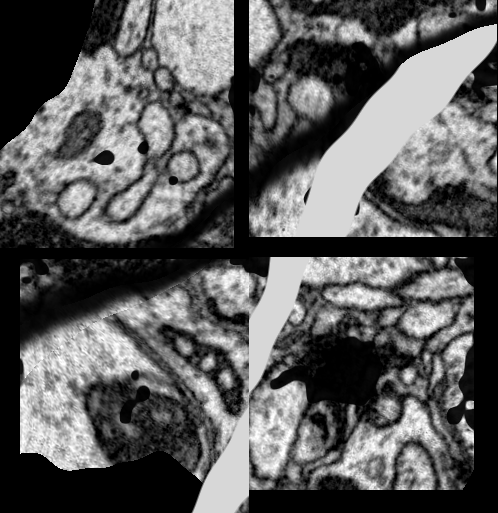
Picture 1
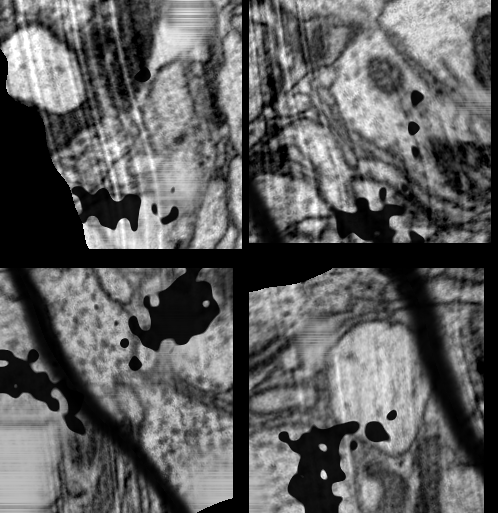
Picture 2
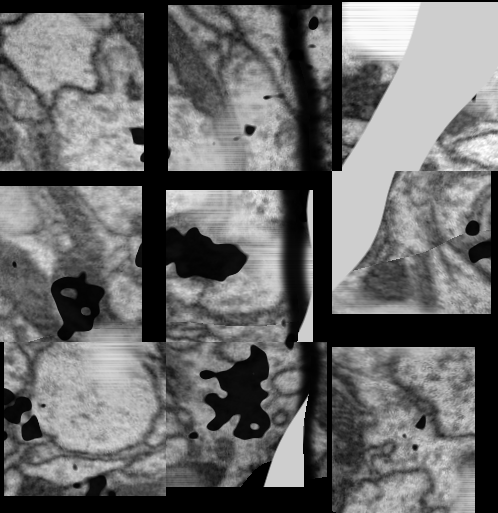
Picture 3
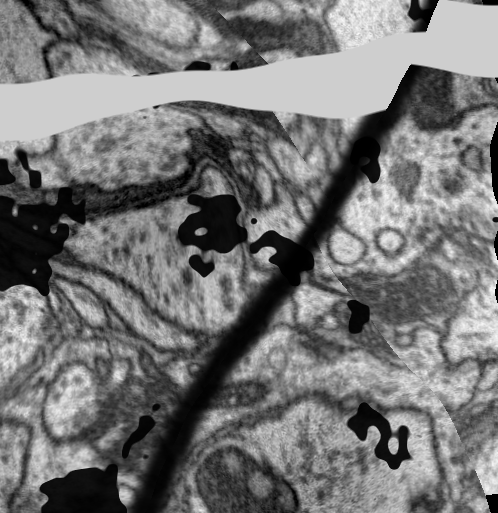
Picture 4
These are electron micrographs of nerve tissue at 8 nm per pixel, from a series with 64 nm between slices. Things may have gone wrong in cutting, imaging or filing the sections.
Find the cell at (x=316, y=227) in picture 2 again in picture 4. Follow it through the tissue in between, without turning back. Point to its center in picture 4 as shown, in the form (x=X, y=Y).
(x=253, y=277)

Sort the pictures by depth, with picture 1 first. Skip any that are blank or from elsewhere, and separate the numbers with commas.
1, 4, 3, 2

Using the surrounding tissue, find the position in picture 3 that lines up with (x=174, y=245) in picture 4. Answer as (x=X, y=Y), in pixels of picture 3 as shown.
(x=270, y=160)

